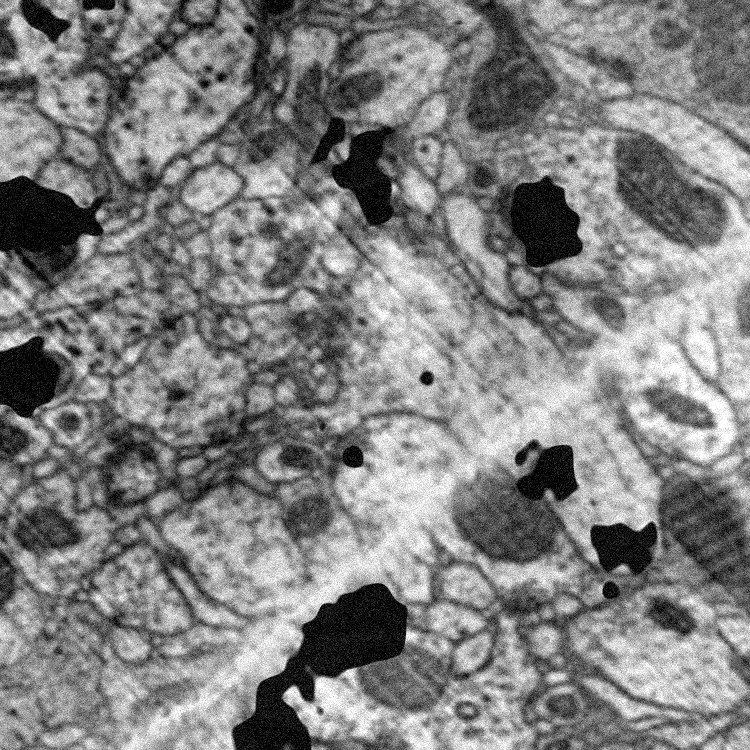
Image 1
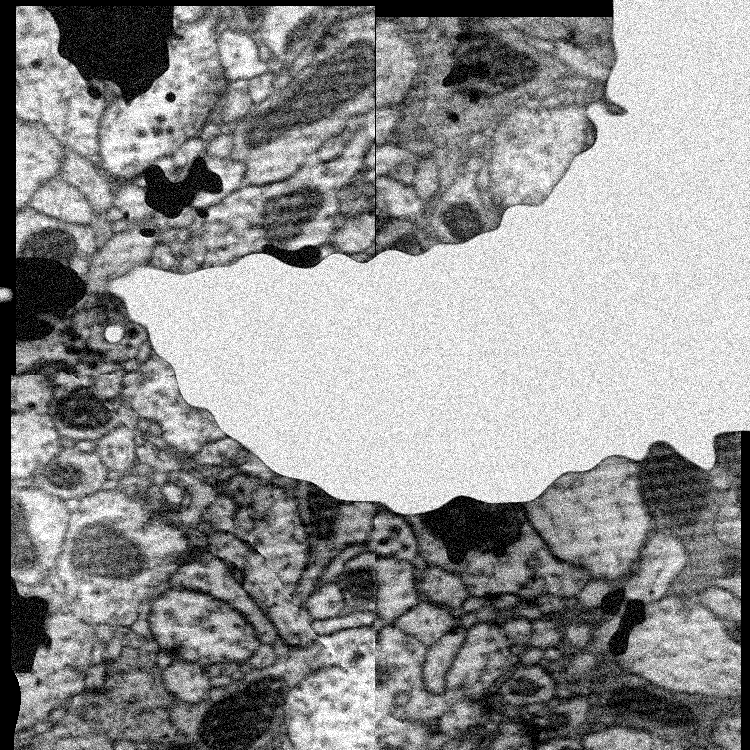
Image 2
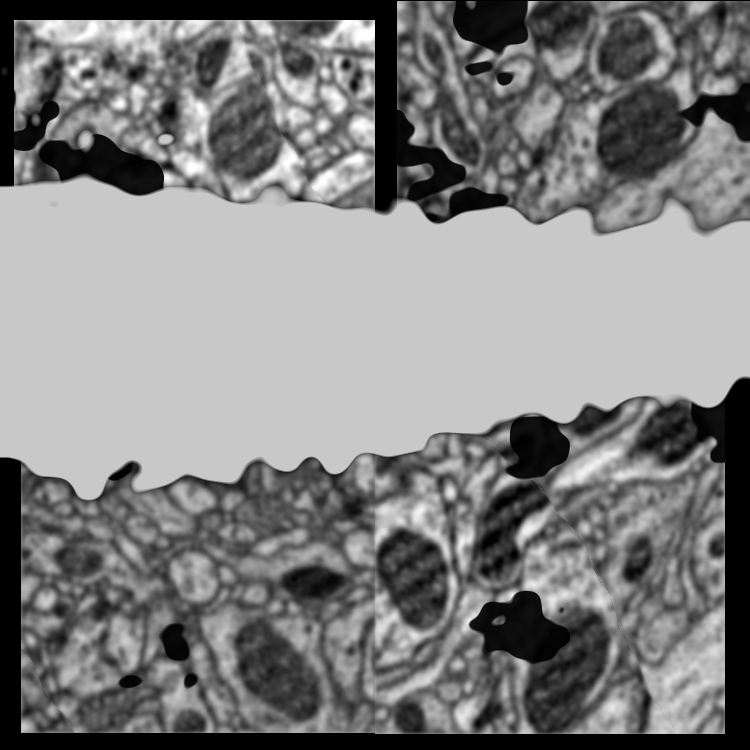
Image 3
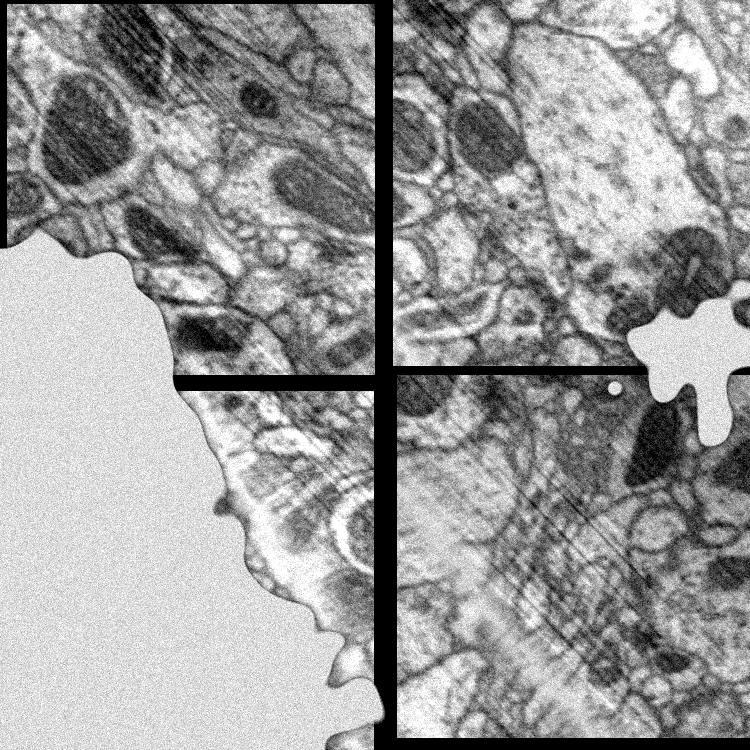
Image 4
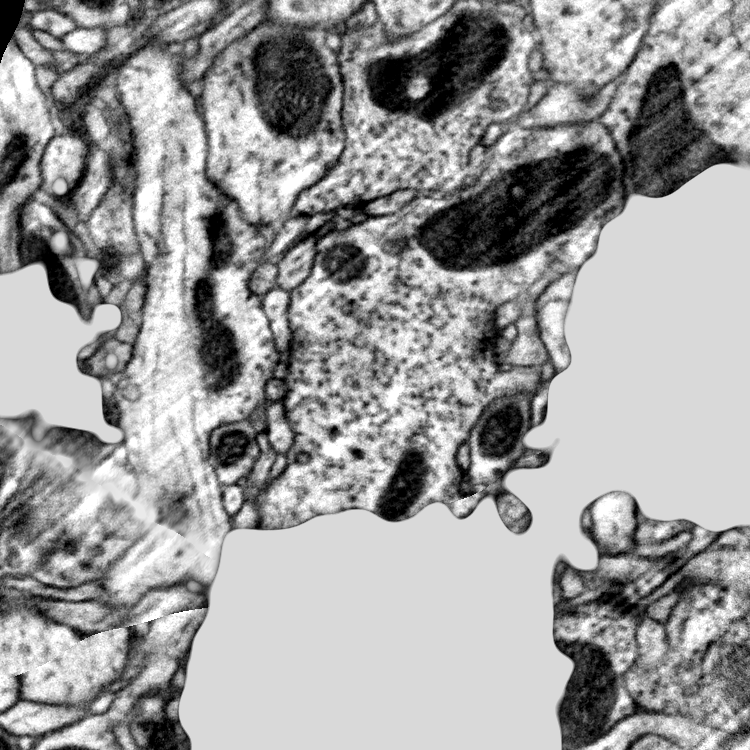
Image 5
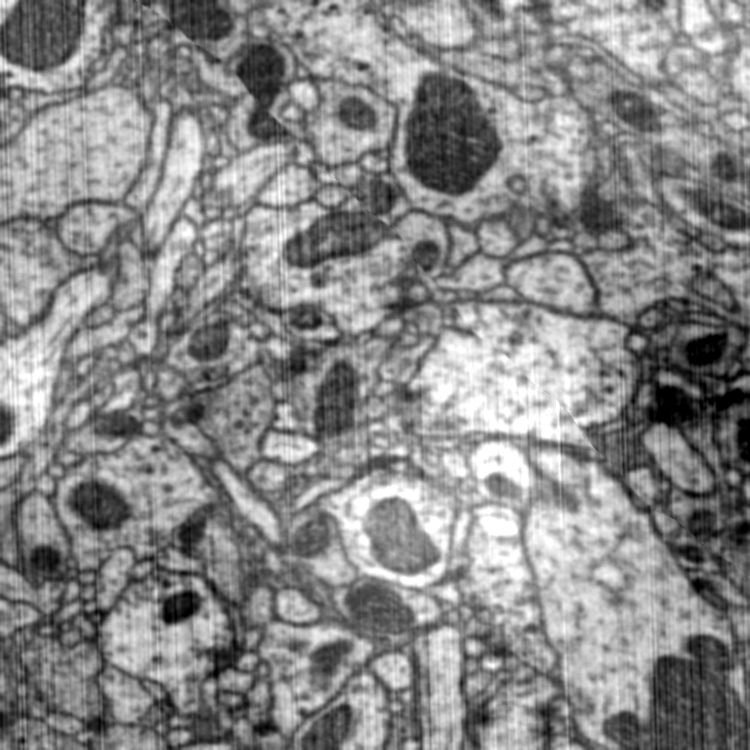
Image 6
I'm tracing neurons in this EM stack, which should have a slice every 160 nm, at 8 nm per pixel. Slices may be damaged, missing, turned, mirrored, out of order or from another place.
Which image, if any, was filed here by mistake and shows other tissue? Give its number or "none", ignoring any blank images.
5

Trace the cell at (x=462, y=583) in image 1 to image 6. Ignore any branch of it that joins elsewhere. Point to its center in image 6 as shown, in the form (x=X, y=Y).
(x=443, y=708)

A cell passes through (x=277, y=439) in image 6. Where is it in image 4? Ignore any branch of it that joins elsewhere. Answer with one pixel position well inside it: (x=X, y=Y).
(x=288, y=440)

